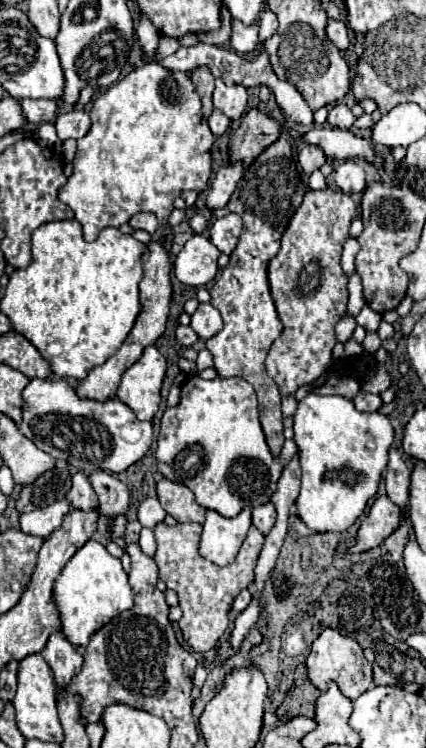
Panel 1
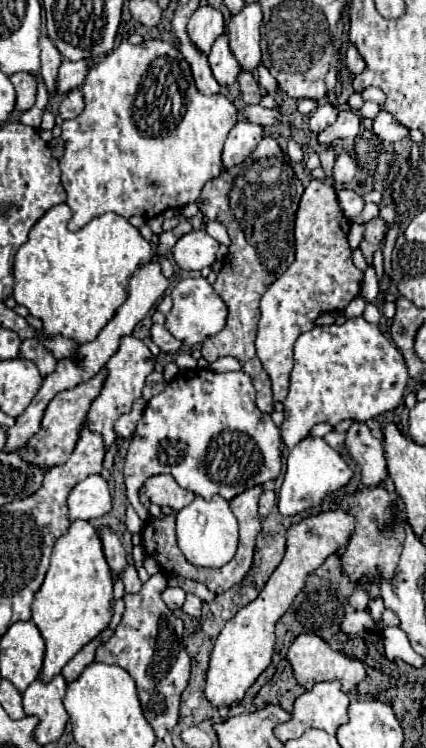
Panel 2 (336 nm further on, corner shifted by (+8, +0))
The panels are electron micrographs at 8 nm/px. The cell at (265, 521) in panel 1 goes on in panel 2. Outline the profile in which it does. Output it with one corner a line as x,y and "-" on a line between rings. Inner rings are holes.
268,487
260,497
260,517
266,517
272,511
274,503
276,503
276,493
272,491
272,487

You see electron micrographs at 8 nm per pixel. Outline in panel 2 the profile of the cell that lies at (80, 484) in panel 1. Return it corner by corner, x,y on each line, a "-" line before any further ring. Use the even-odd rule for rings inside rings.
100,529
100,535
102,535
102,543
104,543
104,555
106,555
106,561
112,569
112,573
122,575
128,561
126,561
126,553
124,553
120,539
110,529

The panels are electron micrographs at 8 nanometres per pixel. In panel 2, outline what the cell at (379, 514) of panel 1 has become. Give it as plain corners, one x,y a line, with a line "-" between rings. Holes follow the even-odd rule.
328,509
318,515
304,517
286,531
286,553
282,563
270,575
260,595
242,607
220,631
208,667
206,697
214,707
234,705
242,701
246,689
270,665
274,653
274,625
288,611
292,599
302,591
306,577
324,563
324,559
342,549
354,531
354,517
344,509

